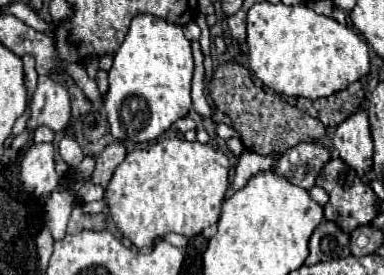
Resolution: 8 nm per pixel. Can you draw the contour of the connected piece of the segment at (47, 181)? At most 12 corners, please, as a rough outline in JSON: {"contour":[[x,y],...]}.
{"contour":[[32,143],[20,163],[22,185],[54,191],[54,145]]}

